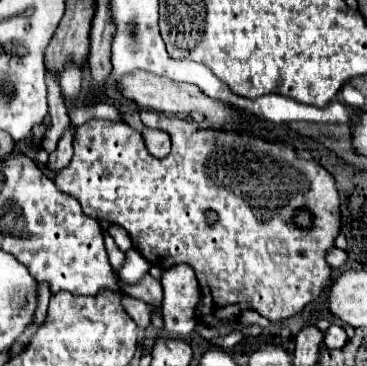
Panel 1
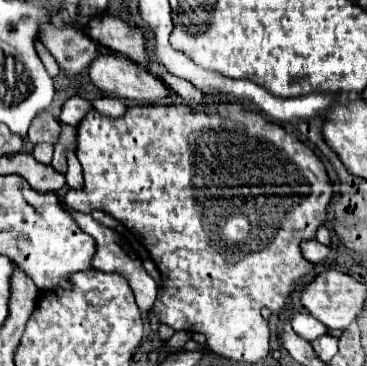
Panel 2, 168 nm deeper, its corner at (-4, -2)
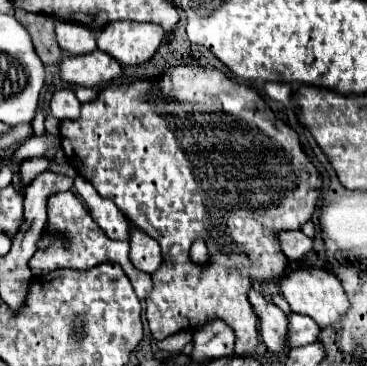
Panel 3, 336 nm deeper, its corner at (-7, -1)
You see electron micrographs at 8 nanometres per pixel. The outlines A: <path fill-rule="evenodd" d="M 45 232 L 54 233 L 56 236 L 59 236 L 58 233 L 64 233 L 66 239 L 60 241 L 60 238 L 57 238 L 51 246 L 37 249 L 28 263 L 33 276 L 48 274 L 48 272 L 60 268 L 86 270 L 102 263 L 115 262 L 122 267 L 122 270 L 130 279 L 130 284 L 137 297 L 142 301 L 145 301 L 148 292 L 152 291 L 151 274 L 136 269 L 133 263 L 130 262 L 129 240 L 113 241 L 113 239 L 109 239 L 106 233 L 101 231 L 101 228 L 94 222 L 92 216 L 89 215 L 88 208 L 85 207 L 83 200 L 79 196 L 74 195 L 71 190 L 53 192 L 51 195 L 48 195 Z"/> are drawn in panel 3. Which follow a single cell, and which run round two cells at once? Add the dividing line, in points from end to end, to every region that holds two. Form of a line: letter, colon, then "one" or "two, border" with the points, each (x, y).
A: one

